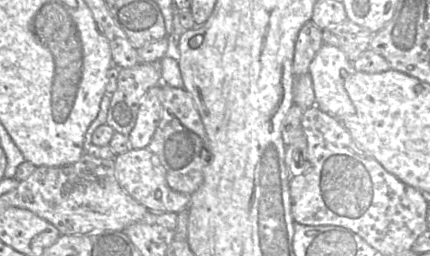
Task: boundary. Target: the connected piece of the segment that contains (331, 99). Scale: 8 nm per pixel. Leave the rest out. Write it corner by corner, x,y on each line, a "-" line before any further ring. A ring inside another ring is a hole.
323,43
309,66
315,105
339,120
354,114
355,107
344,87
344,78
354,71
342,50

